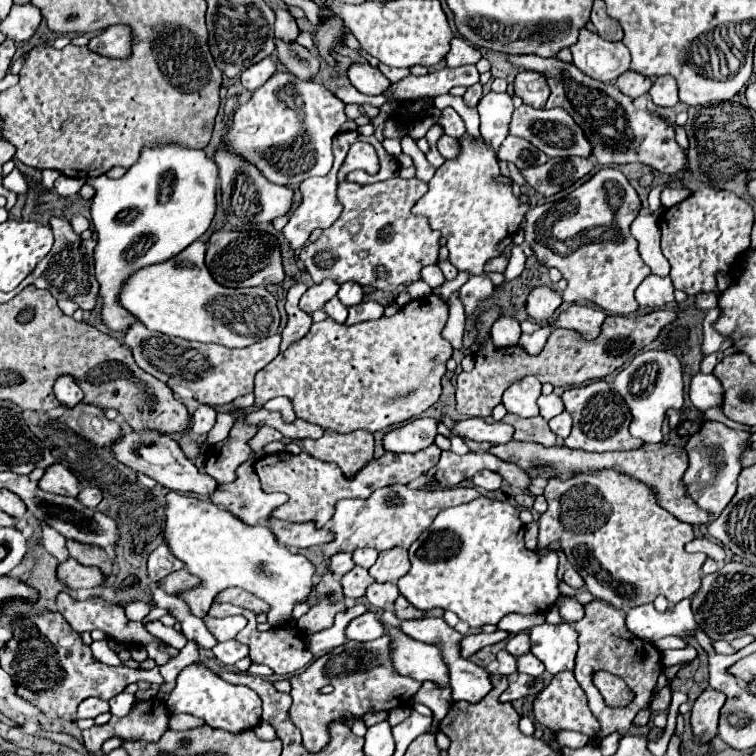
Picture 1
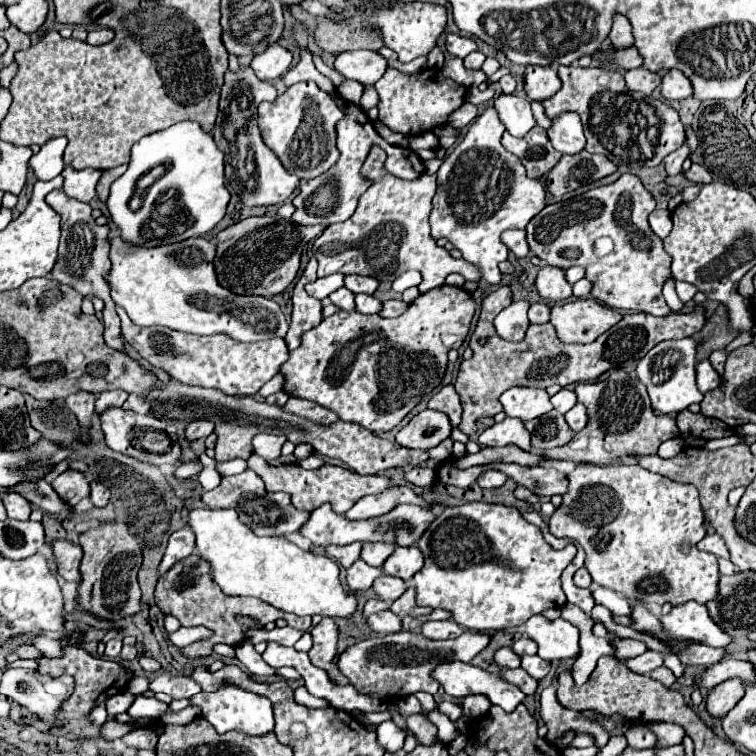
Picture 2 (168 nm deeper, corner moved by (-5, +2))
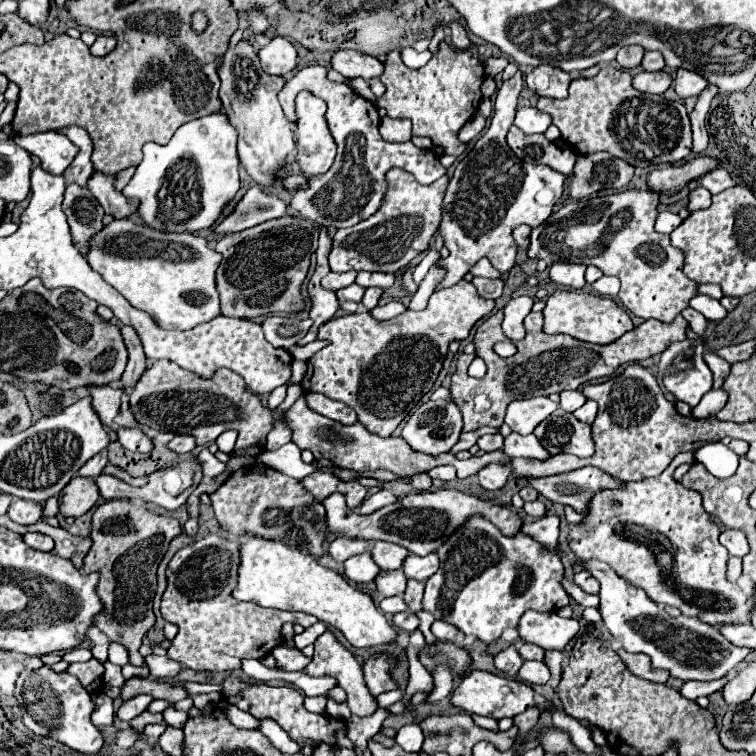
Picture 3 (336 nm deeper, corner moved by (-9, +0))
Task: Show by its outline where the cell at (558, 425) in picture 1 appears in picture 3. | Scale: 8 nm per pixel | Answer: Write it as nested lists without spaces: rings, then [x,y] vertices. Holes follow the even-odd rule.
[[[587,400],[587,402],[585,402],[585,404],[575,412],[577,420],[587,422],[587,424],[593,424],[595,414],[597,414],[597,402],[595,402],[595,400]]]

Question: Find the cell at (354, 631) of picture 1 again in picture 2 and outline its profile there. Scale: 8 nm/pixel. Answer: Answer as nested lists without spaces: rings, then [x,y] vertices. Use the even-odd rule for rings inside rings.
[[[391,610],[371,614],[367,618],[367,624],[373,634],[391,634],[391,632],[401,630],[401,618],[397,614],[393,614]]]

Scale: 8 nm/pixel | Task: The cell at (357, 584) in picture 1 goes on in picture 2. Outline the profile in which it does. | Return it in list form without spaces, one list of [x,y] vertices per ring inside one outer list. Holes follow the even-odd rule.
[[[357,560],[351,568],[347,568],[347,586],[353,592],[365,592],[371,588],[375,578],[379,578],[381,574],[383,574],[381,568],[373,568],[367,562]]]

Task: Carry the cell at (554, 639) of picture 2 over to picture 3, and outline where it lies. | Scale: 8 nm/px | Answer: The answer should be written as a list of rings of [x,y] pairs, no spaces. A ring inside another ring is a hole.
[[[529,610],[521,616],[517,630],[525,642],[533,642],[545,650],[565,650],[575,638],[579,622],[573,618],[561,618],[557,612]]]

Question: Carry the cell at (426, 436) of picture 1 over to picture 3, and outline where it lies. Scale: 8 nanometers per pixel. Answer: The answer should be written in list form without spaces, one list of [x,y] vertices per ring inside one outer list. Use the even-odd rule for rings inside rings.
[[[427,400],[405,422],[403,438],[413,450],[439,456],[457,444],[461,428],[463,420],[457,404],[449,400]],[[447,426],[451,426],[451,430],[445,430]]]

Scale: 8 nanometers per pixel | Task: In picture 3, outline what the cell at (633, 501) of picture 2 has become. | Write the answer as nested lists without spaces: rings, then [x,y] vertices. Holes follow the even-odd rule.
[[[695,451],[678,454],[669,465],[669,468],[667,468],[661,476],[657,476],[657,478],[647,478],[647,480],[639,480],[639,482],[627,482],[627,488],[623,488],[623,490],[619,490],[619,488],[615,488],[615,490],[601,490],[599,496],[595,496],[595,500],[591,500],[591,512],[585,516],[585,522],[583,522],[581,526],[571,526],[571,530],[569,530],[569,548],[575,552],[575,556],[577,556],[579,560],[591,560],[591,558],[595,558],[595,560],[607,562],[621,578],[625,578],[625,580],[633,582],[635,586],[643,588],[651,600],[655,600],[657,604],[663,604],[663,606],[677,606],[685,616],[695,616],[695,618],[699,618],[699,620],[703,620],[703,622],[707,622],[707,624],[711,624],[711,626],[747,624],[747,622],[751,620],[751,598],[749,598],[747,594],[743,594],[743,590],[741,590],[737,584],[733,584],[733,582],[729,582],[729,580],[725,578],[729,552],[727,552],[725,546],[719,544],[719,532],[721,532],[719,526],[717,526],[717,524],[711,520],[711,516],[705,512],[705,508],[703,508],[703,504],[701,504],[699,492],[681,486],[681,484],[675,482],[675,478],[673,478],[673,472],[675,472],[675,468],[677,468],[679,464],[691,464],[695,461],[694,454]]]

